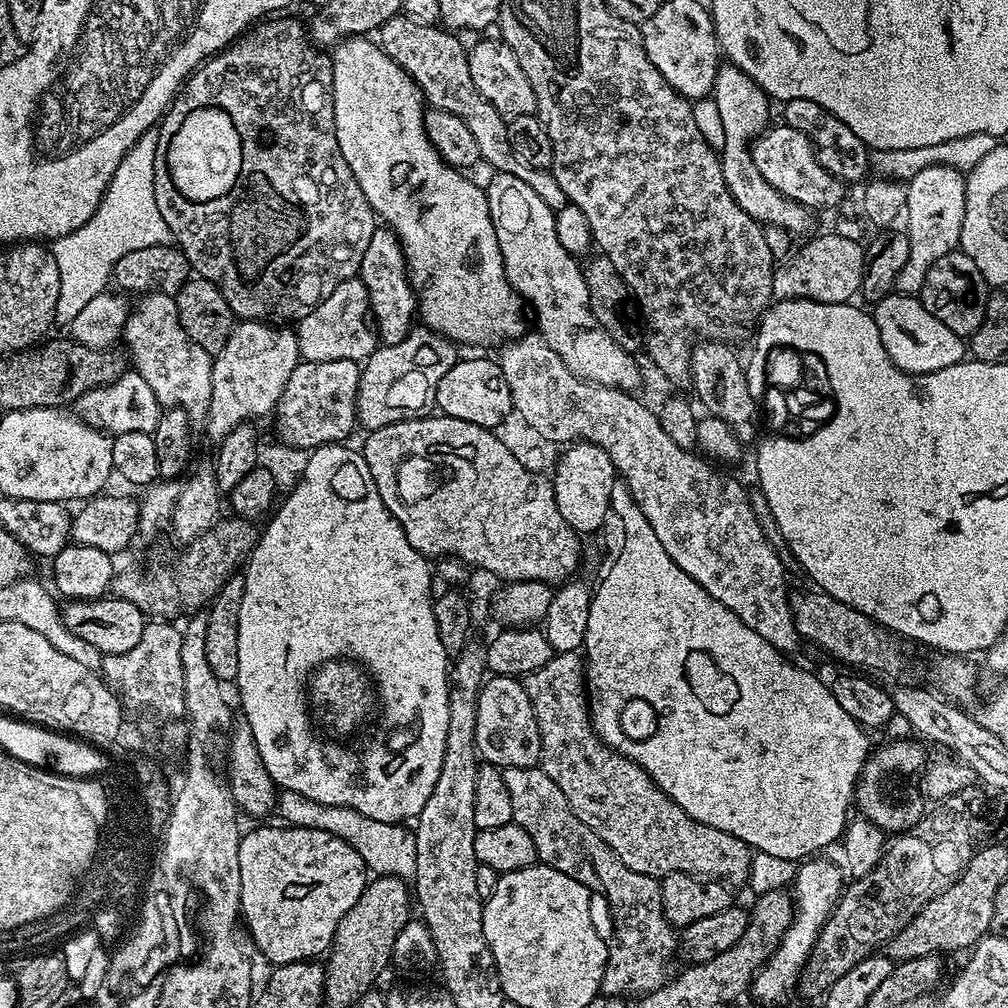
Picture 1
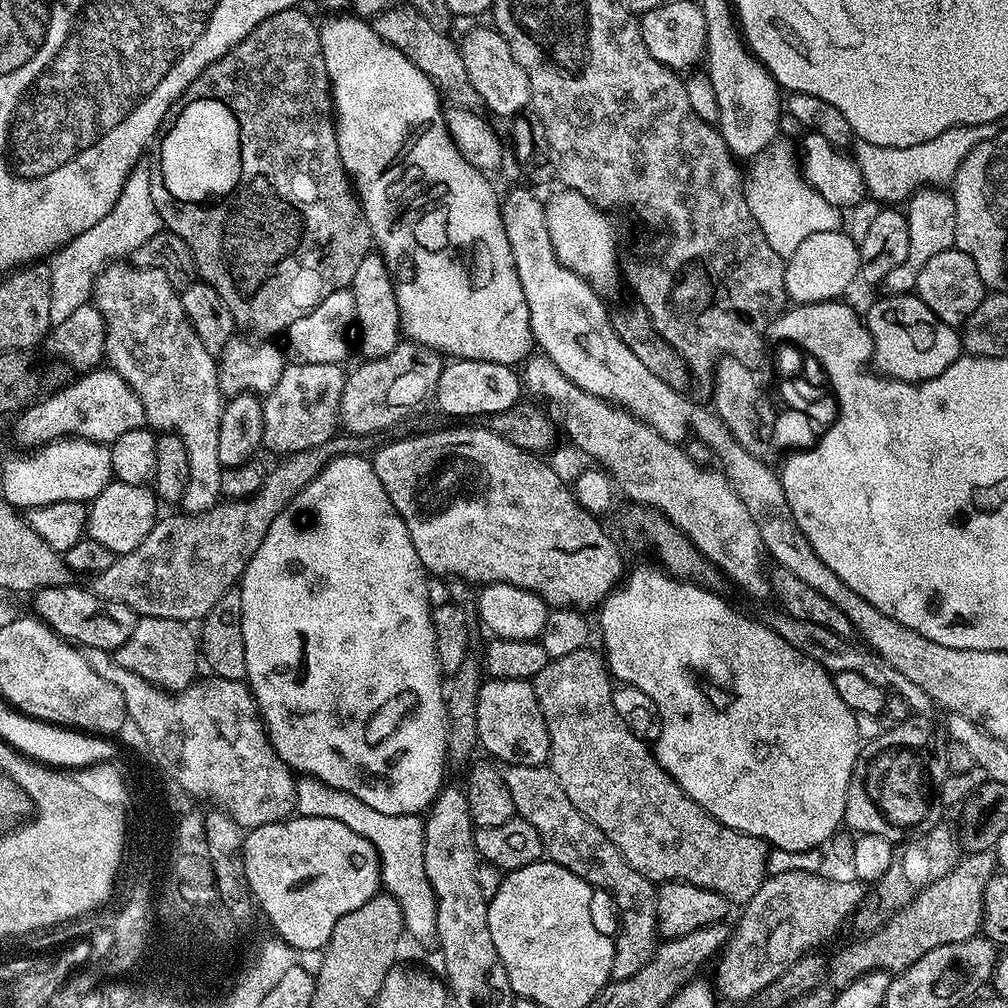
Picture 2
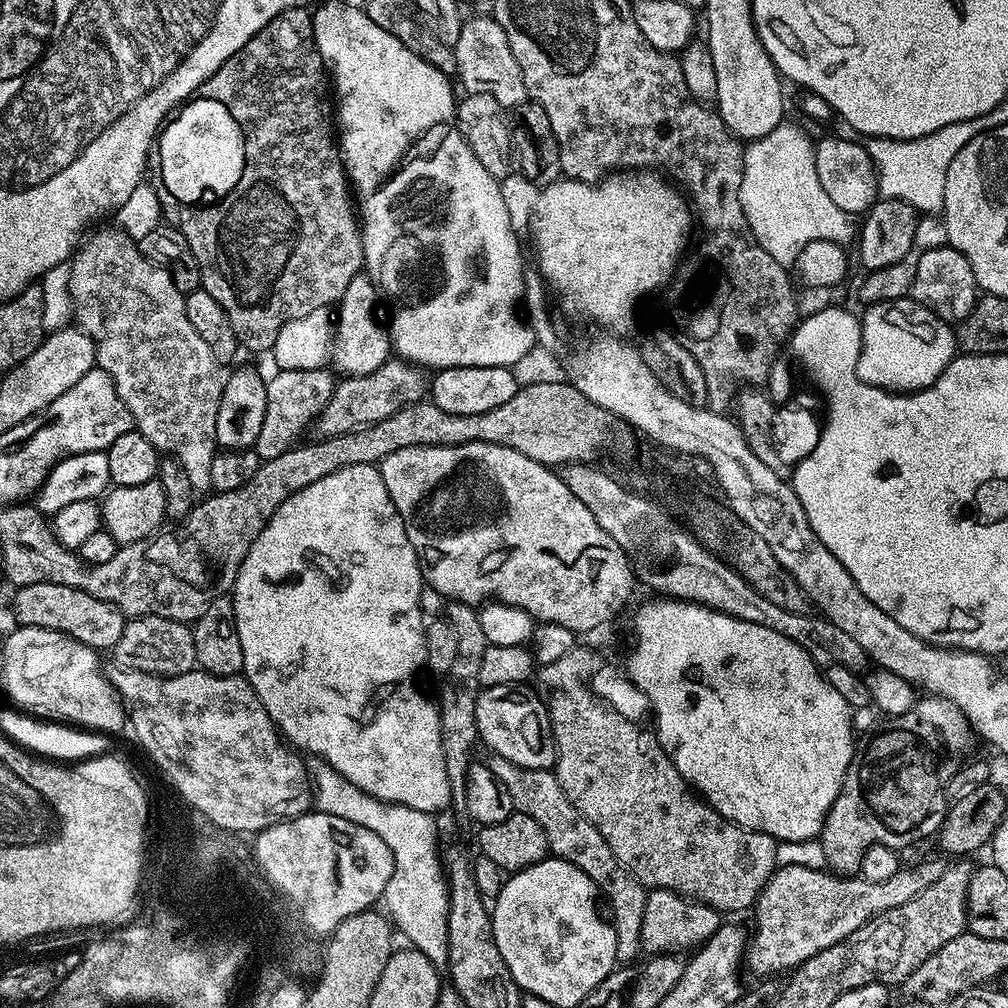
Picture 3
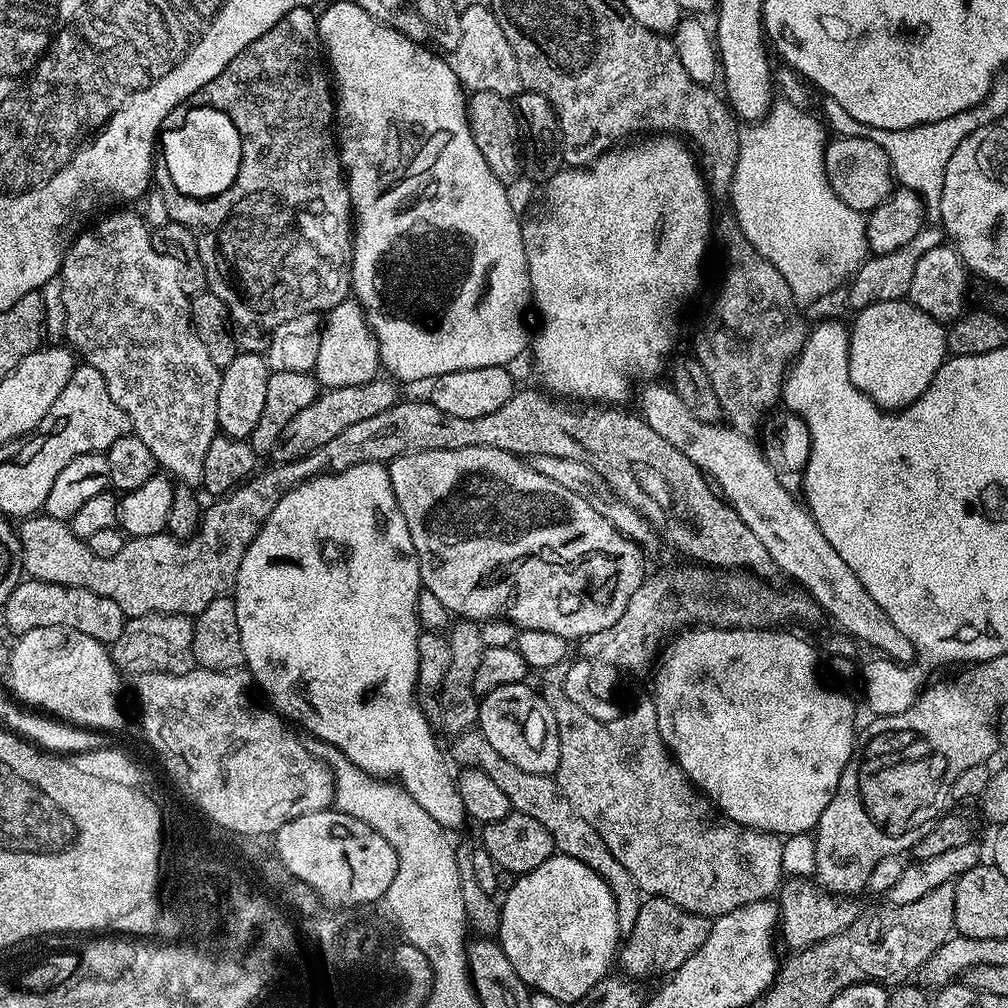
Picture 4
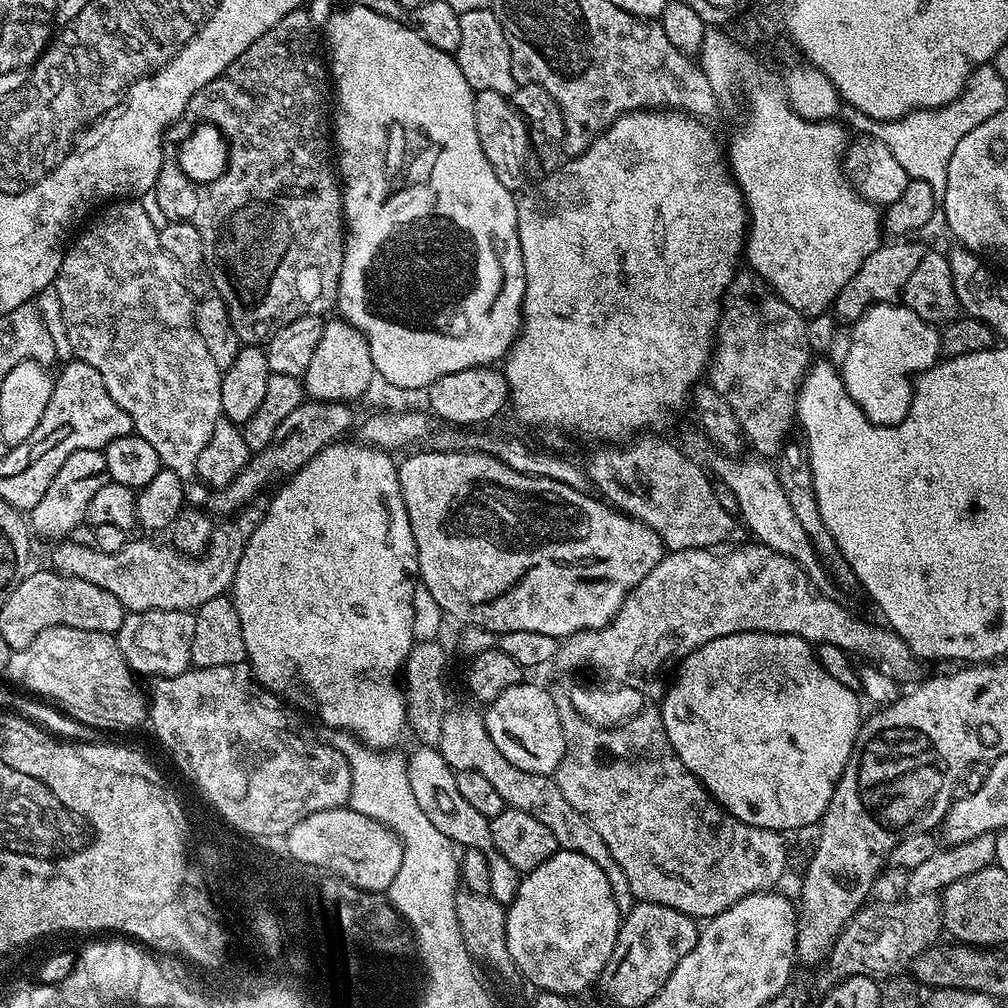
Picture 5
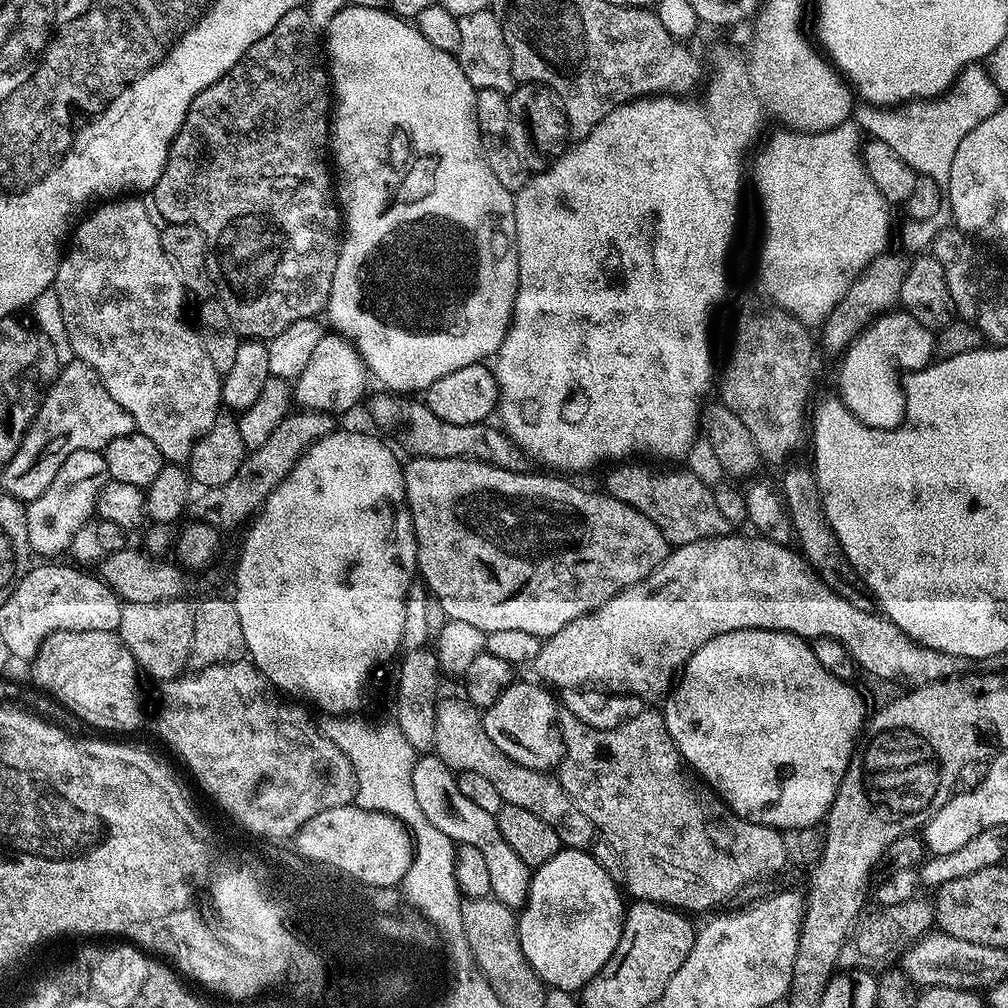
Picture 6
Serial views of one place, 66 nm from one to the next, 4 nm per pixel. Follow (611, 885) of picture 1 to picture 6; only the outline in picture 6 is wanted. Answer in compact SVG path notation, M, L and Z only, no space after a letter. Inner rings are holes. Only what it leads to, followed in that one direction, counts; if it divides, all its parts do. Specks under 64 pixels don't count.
M440 698L435 701L436 717L434 718L433 742L435 756L445 766L452 769L453 773L469 772L486 778L494 786L494 790L498 790L498 794L503 798L505 804L522 806L522 810L530 810L530 814L542 818L542 822L546 822L546 826L550 826L554 830L554 834L558 834L563 847L590 849L599 864L612 877L619 877L621 875L620 861L612 852L611 846L603 842L591 845L592 839L597 839L598 836L596 828L590 822L590 818L586 818L586 814L582 814L573 806L566 790L560 785L559 779L547 771L522 766L518 762L514 762L514 758L502 754L502 750L498 750L498 746L494 746L494 742L490 742L490 734L486 734L481 713L473 708L467 699L459 699L442 700Z

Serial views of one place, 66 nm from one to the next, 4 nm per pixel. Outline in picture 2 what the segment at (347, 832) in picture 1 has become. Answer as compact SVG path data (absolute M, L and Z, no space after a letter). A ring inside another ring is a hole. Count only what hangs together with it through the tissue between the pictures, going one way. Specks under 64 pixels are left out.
M304 778L299 781L298 784L298 812L301 816L317 816L318 818L334 818L338 822L342 822L346 826L350 826L350 830L354 830L354 834L360 834L362 838L369 840L373 847L376 848L376 853L380 859L380 883L383 891L394 897L398 902L398 906L402 910L404 915L404 931L410 937L413 936L416 940L432 940L436 935L436 899L434 898L434 892L430 886L428 879L426 878L426 868L424 866L424 820L419 815L415 816L399 816L398 814L381 814L379 810L374 810L370 806L366 806L366 802L362 802L354 794L344 791L343 788L333 788L331 784L319 779L319 778Z

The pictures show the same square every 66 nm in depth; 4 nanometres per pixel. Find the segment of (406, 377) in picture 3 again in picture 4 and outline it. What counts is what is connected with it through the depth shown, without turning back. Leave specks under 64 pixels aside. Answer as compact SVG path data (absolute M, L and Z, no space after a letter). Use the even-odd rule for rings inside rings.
M377 378L360 386L342 386L321 391L314 398L314 402L306 406L306 410L298 410L298 414L294 414L290 422L286 422L278 445L279 459L285 461L302 458L318 450L318 446L326 446L326 442L330 442L330 438L334 438L337 434L342 434L342 430L347 430L366 418L374 418L374 414L382 414L382 410L397 404L398 395L396 396L395 388L397 385L391 379L388 380Z

